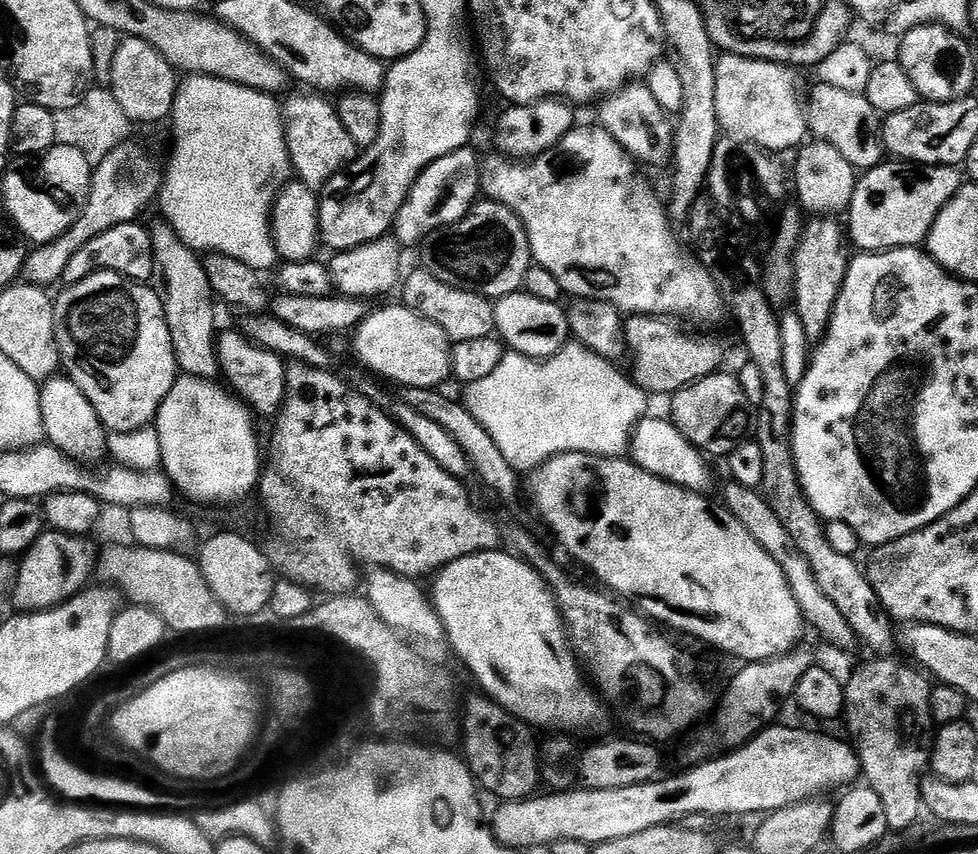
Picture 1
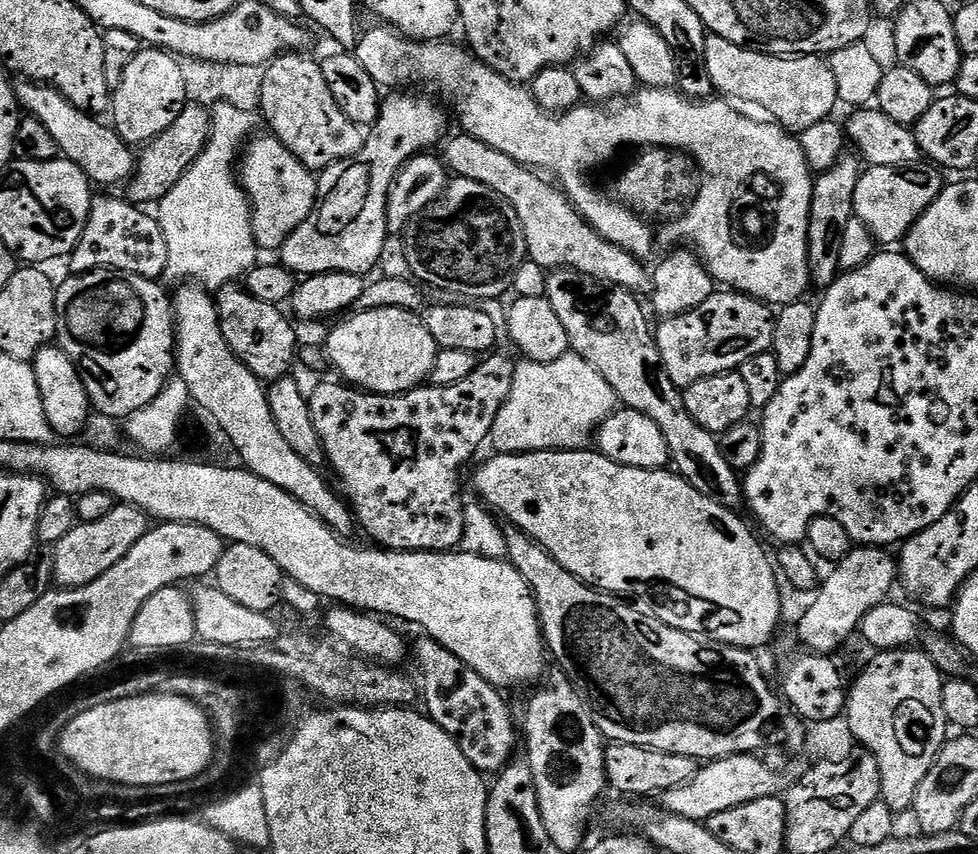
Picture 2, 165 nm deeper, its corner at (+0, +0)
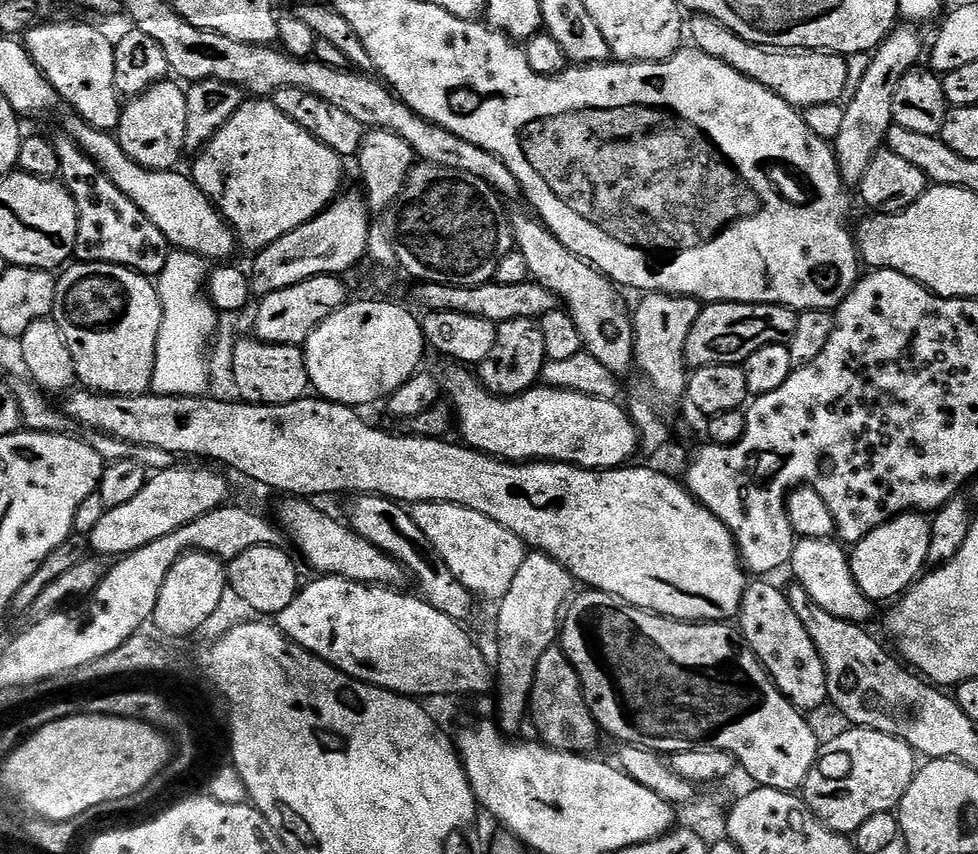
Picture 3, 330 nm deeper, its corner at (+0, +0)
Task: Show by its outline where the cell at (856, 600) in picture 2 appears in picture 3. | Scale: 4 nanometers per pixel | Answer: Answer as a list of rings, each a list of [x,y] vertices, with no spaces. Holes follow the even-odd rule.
[[[903,512],[900,516],[878,526],[866,538],[854,545],[850,552],[852,573],[856,584],[873,602],[895,601],[920,579],[930,554],[931,519],[919,512]]]

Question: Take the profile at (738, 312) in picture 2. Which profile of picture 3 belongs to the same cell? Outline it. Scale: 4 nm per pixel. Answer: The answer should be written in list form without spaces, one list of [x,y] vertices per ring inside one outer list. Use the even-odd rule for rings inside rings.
[[[709,304],[701,307],[698,314],[698,322],[694,322],[694,330],[690,330],[690,338],[686,338],[686,362],[689,369],[695,370],[702,366],[718,366],[719,364],[739,364],[743,365],[746,358],[750,358],[750,354],[754,354],[754,350],[762,350],[762,346],[774,346],[775,344],[787,344],[790,338],[794,338],[794,329],[798,327],[798,312],[795,308],[787,308],[781,304]]]

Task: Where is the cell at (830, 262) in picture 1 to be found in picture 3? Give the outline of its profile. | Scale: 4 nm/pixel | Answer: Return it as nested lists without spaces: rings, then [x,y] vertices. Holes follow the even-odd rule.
[[[900,26],[884,39],[883,44],[871,53],[869,69],[863,75],[854,98],[844,105],[844,118],[834,141],[834,151],[845,185],[860,185],[870,162],[885,147],[894,118],[894,90],[898,90],[898,82],[902,82],[904,75],[919,65],[916,63],[920,55],[926,52],[926,44],[920,41],[916,32],[919,31],[915,27]]]

